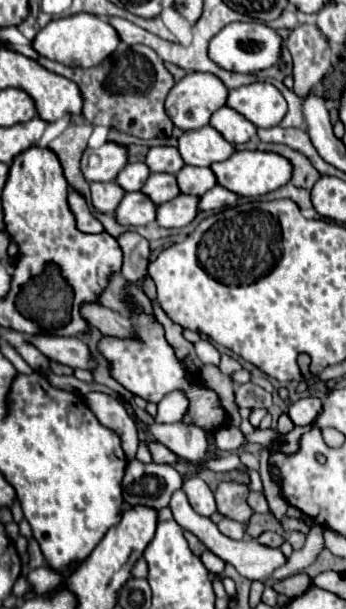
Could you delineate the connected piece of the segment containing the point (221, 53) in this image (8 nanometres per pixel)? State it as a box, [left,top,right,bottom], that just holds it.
[209,21,283,73]

